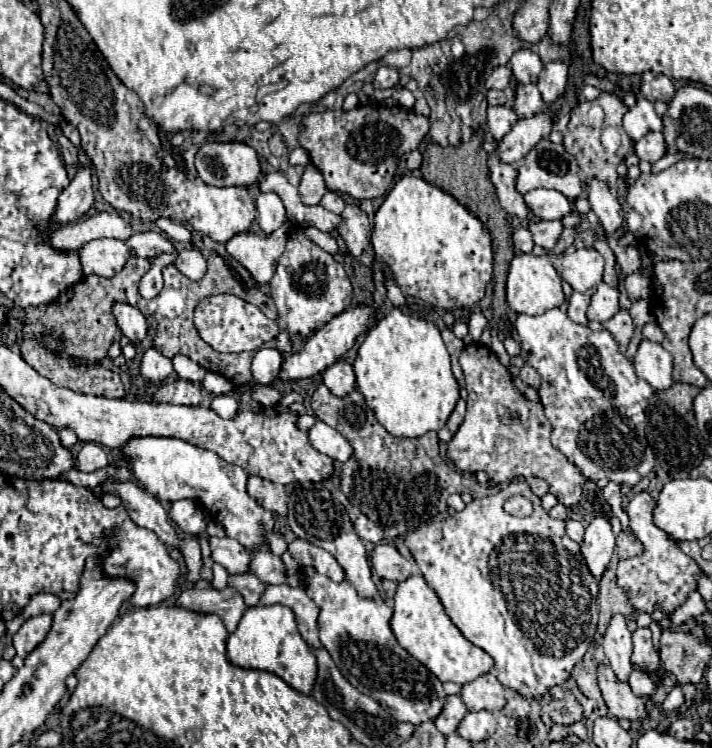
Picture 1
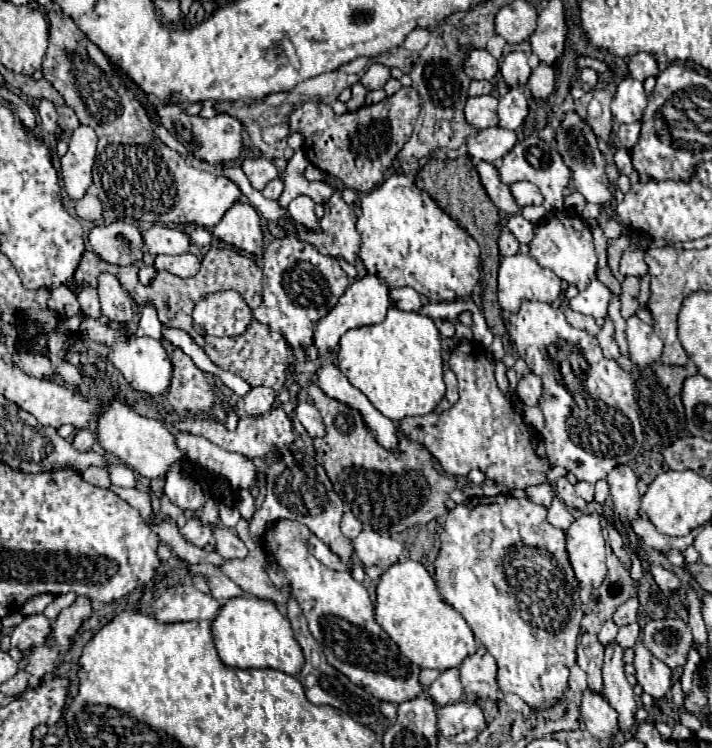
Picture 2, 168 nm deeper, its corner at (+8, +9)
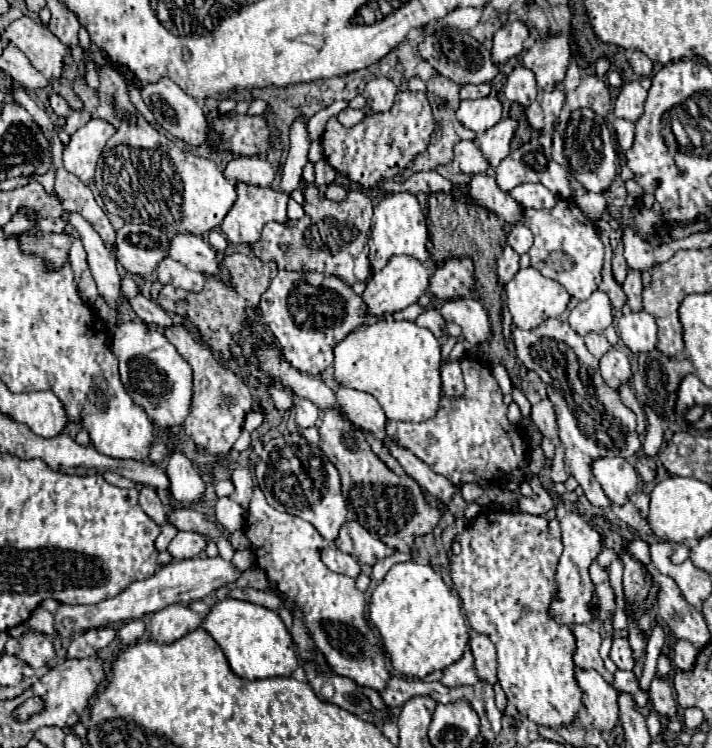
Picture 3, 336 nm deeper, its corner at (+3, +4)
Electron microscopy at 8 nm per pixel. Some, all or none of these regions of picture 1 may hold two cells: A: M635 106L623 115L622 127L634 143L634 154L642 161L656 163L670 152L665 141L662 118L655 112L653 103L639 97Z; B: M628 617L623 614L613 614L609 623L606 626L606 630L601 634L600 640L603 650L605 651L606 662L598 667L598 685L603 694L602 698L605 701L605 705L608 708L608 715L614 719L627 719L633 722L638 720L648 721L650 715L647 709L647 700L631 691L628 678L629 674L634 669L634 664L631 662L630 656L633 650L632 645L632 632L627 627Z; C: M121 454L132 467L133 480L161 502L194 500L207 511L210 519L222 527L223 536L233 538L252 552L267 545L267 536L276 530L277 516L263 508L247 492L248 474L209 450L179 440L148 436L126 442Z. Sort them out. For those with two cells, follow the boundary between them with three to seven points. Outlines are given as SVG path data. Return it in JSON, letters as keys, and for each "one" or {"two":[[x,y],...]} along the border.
{"A":{"two":[[661,133],[659,131],[649,131],[635,142]]},"B":{"two":[[608,663],[608,666],[621,680],[627,681]]},"C":"one"}

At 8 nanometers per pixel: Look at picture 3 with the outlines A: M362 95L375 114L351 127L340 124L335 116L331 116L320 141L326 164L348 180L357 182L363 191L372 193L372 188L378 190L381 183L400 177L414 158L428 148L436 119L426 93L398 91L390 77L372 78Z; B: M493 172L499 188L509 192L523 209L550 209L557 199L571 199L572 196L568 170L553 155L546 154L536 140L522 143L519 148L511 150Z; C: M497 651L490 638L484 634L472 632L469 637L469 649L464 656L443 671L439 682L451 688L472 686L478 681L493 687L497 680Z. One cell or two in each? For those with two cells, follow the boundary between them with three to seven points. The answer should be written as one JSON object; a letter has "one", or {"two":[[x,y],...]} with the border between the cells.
{"A":{"two":[[399,91],[395,94],[393,103],[386,111],[375,113]]},"B":{"two":[[509,193],[519,183],[538,182],[556,199]]},"C":{"two":[[470,649],[474,673],[478,680]]}}

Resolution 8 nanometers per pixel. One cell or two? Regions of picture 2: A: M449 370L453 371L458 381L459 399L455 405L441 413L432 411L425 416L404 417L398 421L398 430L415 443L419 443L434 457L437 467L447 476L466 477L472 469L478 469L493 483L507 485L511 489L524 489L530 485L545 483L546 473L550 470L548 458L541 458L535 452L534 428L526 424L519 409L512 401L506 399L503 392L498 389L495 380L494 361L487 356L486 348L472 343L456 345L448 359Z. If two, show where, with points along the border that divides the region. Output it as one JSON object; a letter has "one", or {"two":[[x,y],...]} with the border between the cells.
{"A":"one"}

